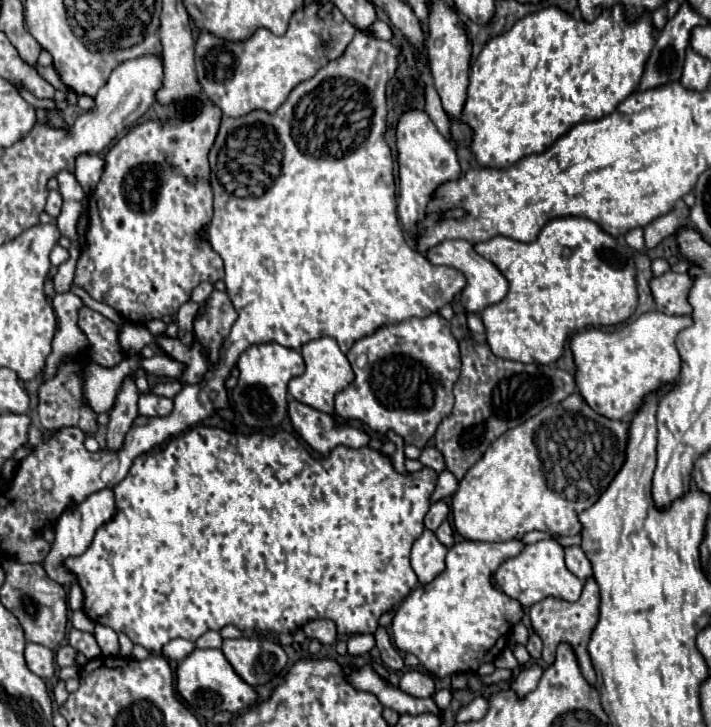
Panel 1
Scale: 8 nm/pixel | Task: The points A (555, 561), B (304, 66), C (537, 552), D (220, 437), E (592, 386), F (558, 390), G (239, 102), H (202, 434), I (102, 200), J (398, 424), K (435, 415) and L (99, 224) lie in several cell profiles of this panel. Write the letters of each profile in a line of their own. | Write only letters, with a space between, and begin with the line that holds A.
A C
B G
D H
E
F
I L
J K

